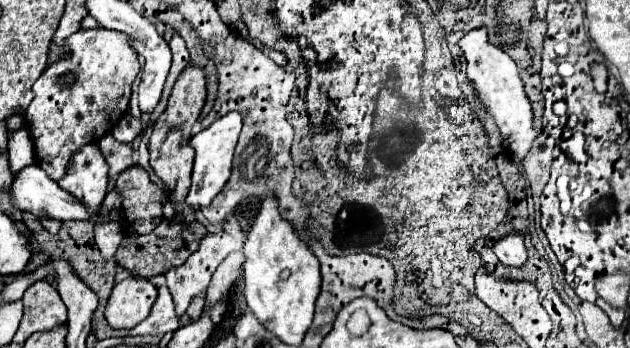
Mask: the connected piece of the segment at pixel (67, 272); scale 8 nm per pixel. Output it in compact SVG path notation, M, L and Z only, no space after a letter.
M56 261L56 263L54 263L54 269L56 269L56 289L58 289L64 305L68 307L68 321L70 321L70 319L86 319L88 315L90 315L90 319L92 319L92 313L94 313L94 309L96 309L96 305L98 305L96 293L90 291L90 289L74 275L74 271L70 269L70 265L66 265L66 261Z

